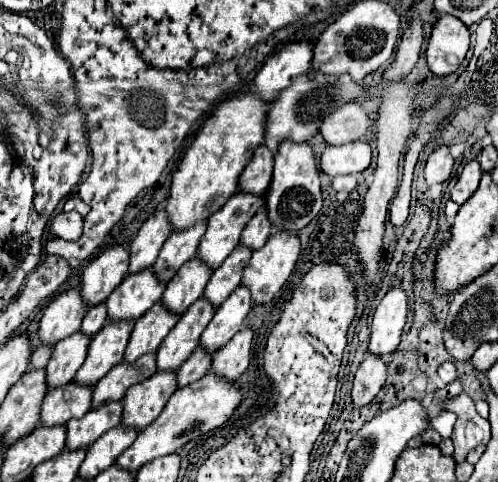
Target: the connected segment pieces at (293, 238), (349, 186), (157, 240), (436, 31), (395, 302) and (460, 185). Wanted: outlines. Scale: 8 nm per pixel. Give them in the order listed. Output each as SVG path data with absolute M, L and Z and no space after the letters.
M274 232L260 250L254 250L250 264L246 266L242 276L242 284L250 288L254 304L266 304L274 298L274 294L284 286L284 282L292 274L298 256L300 256L300 238L296 232Z
M336 176L332 178L332 188L336 192L352 192L356 188L356 176Z
M156 210L138 230L138 236L132 240L132 256L130 256L130 272L138 272L150 264L160 254L162 244L172 232L172 222L168 220L166 210Z
M450 14L442 16L434 24L432 36L428 40L426 60L430 72L440 78L454 74L464 62L468 48L470 48L468 28L460 20L456 20L456 16Z
M400 286L390 288L372 316L368 344L370 354L384 358L398 348L402 328L406 324L406 312L408 312L406 292Z
M476 160L468 162L468 164L464 166L464 170L462 170L462 176L458 178L456 186L454 186L452 192L450 192L450 200L462 206L462 204L476 192L478 184L480 184L480 178L482 178L480 164L478 164Z

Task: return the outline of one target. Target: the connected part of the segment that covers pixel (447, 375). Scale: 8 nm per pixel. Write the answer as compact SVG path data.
M444 362L444 364L440 364L440 368L438 368L438 378L440 378L444 384L450 384L450 382L456 378L456 366L454 366L454 362Z

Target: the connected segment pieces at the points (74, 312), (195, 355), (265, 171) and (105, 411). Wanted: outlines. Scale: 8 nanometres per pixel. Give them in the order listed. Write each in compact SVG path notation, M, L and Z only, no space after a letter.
M80 286L64 290L54 302L50 302L40 320L40 342L54 346L72 332L78 332L86 312L88 304L80 300Z
M198 346L192 352L192 356L180 366L180 370L178 370L178 386L184 388L186 384L200 380L204 374L210 372L210 366L212 366L212 354L208 354L206 348Z
M262 144L252 160L246 164L242 176L240 176L240 190L242 192L252 192L252 194L264 194L270 180L272 180L272 164L274 164L274 154Z
M104 404L104 408L90 410L84 418L70 420L68 426L68 438L66 448L88 448L92 442L96 442L106 430L120 424L122 408L120 404Z

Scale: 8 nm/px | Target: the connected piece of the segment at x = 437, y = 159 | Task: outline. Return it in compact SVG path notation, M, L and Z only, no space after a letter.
M440 146L428 156L426 162L426 182L428 184L442 184L450 178L454 166L454 158L450 156L450 150L446 146Z

